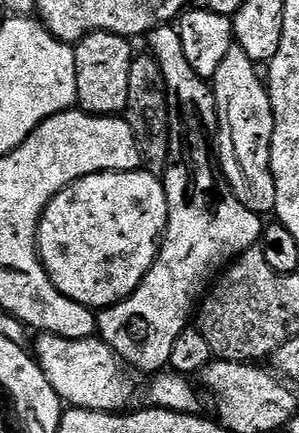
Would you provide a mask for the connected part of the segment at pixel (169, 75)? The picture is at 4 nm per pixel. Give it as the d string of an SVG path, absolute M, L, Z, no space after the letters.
M172 26L156 28L150 33L151 40L151 55L156 57L156 61L162 66L162 72L166 74L172 125L168 155L171 168L162 176L168 199L168 226L164 229L156 261L153 262L152 269L148 271L144 281L134 290L134 294L130 294L121 304L103 309L99 313L98 336L118 353L129 369L137 373L140 371L156 374L169 367L170 350L174 350L178 334L182 334L182 330L189 327L194 316L194 305L203 301L213 281L236 257L248 248L259 245L262 216L261 213L252 212L246 206L242 206L242 202L238 202L228 181L224 179L223 172L218 170L217 161L214 159L214 133L218 128L216 97L209 81L194 74L194 66L190 66L189 60L186 59L186 50L182 50L179 31Z

